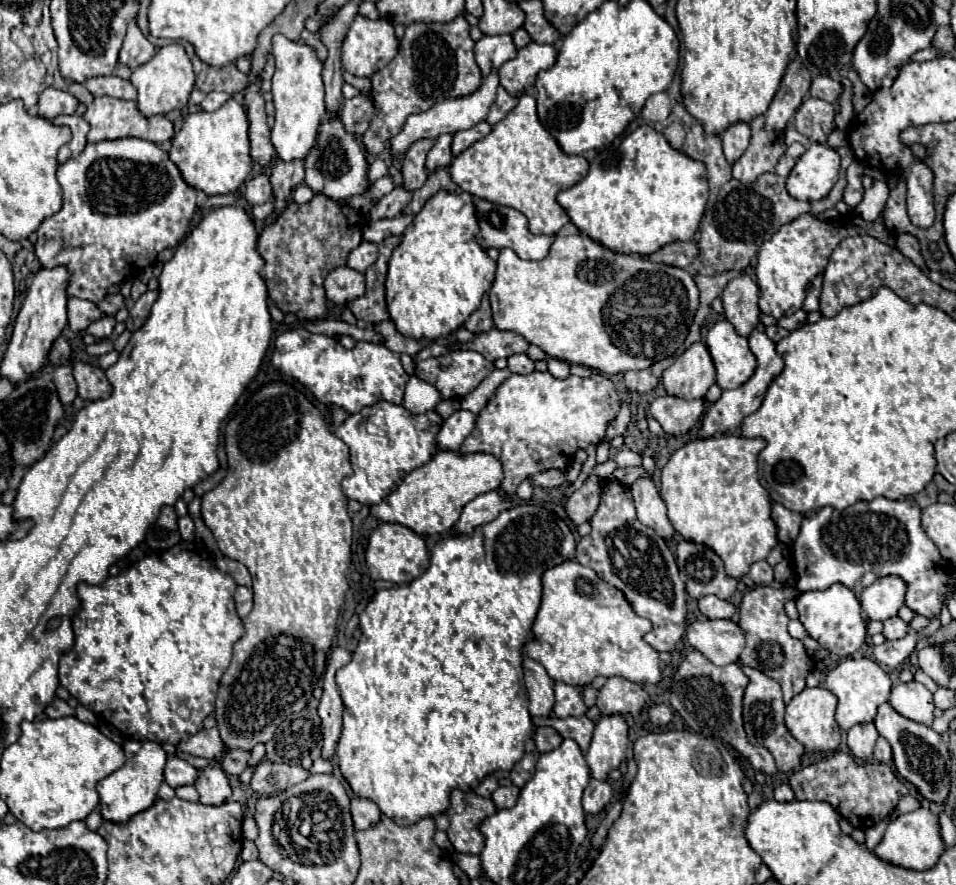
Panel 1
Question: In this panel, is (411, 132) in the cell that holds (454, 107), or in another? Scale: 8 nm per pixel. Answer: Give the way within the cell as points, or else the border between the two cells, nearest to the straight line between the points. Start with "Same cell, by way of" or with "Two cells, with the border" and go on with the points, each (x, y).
Same cell, by way of (431, 121)

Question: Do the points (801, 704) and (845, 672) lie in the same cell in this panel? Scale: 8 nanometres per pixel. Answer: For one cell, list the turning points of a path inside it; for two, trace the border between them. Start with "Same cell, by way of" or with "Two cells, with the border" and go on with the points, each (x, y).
Two cells, with the border (823, 685), (837, 697), (838, 704), (834, 717), (844, 733)

